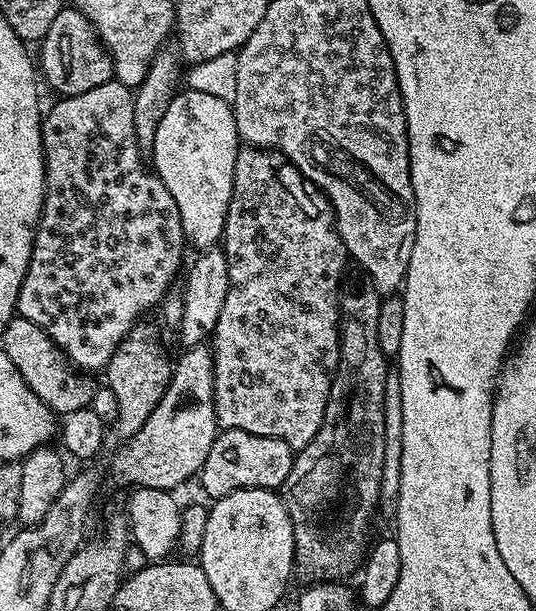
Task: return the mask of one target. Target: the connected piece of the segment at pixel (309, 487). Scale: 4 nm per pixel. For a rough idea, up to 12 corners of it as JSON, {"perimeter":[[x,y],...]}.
{"perimeter":[[344,283],[341,359],[281,499],[295,570],[364,563],[383,480],[382,294]]}

